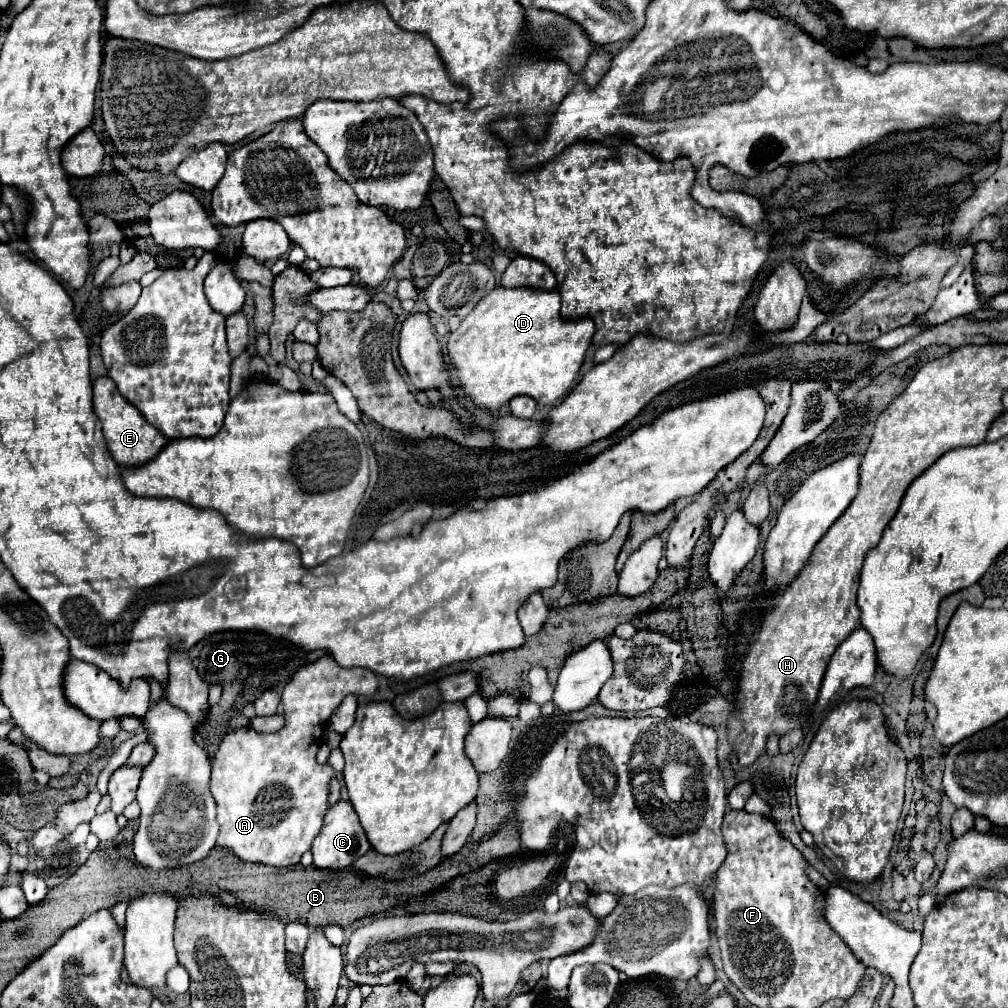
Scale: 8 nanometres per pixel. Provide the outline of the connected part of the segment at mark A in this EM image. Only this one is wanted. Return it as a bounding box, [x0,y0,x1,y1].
[210,655,376,867]

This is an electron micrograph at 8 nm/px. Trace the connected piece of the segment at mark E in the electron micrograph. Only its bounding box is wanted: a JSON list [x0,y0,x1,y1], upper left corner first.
[94,377,168,467]

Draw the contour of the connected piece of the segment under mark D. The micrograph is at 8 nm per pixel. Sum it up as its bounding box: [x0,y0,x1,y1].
[446,287,594,413]

